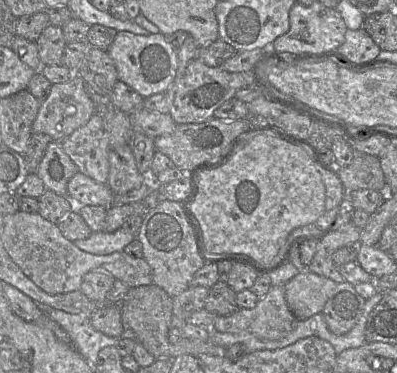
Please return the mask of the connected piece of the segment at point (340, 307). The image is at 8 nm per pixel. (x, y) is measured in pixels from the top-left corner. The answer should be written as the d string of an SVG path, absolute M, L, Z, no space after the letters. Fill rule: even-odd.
M351 283L337 284L322 311L329 330L335 335L349 332L360 319L365 301Z

